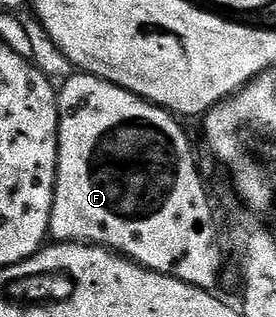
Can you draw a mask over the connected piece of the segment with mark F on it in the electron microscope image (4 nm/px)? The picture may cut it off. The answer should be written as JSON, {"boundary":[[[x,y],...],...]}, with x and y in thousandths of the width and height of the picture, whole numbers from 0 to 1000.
{"boundary":[[[257,230],[210,278],[214,306],[214,517],[199,562],[199,631],[185,662],[188,757],[217,767],[341,767],[428,792],[435,804],[504,830],[543,855],[580,855],[587,868],[623,868],[703,905],[790,909],[793,864],[808,855],[808,792],[793,782],[793,729],[779,719],[779,678],[764,669],[764,628],[750,618],[750,590],[721,555],[721,527],[707,517],[707,476],[692,467],[692,438],[659,401],[652,379],[623,353],[562,325],[486,300],[446,274],[409,268],[344,237]]]}

